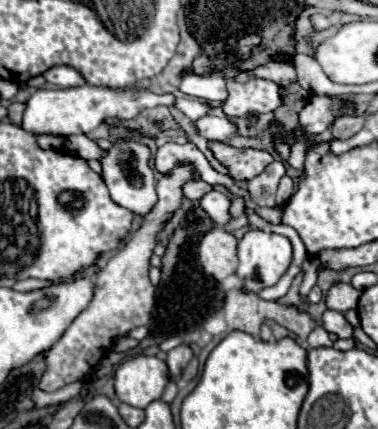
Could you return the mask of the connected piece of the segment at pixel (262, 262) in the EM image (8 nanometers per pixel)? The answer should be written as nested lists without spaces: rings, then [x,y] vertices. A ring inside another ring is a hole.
[[[249,230],[237,246],[237,256],[239,256],[239,266],[237,266],[237,276],[243,280],[245,288],[251,292],[259,292],[261,288],[273,286],[279,282],[279,278],[287,272],[293,256],[291,242],[285,236],[273,234],[273,232],[263,232],[263,230]]]

